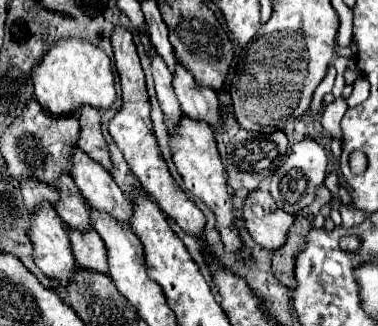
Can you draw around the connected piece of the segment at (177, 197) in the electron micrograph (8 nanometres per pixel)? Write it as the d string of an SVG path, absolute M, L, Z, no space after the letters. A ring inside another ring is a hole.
M119 26L113 30L111 34L111 44L113 44L113 58L115 58L115 68L119 72L121 78L121 96L123 96L123 104L117 110L117 114L109 120L109 134L115 140L115 144L119 146L119 150L123 152L131 172L137 176L139 184L143 186L143 190L161 206L161 210L175 220L175 224L191 236L201 236L203 228L205 228L205 216L203 212L187 198L187 194L177 186L177 182L173 180L173 176L169 174L169 168L165 164L165 160L161 158L159 152L159 144L157 138L153 134L153 126L151 126L151 118L149 118L149 96L147 96L147 88L145 88L145 74L141 70L141 62L139 56L135 52L135 44L133 44L133 36L127 28Z

